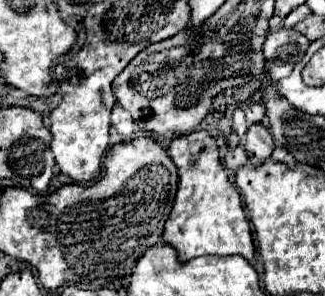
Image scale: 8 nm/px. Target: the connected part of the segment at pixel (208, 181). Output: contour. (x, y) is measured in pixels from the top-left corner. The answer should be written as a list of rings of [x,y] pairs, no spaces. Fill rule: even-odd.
[[[196,130],[176,136],[168,146],[168,156],[178,168],[178,192],[172,212],[166,220],[162,242],[178,250],[178,260],[186,262],[196,256],[230,256],[240,254],[246,260],[254,258],[254,242],[246,220],[242,200],[220,162],[216,140],[206,130]]]

